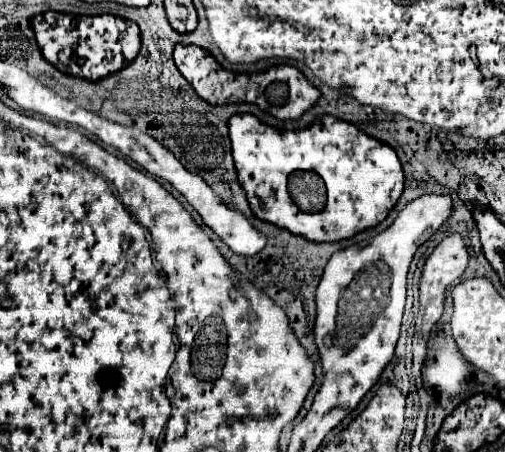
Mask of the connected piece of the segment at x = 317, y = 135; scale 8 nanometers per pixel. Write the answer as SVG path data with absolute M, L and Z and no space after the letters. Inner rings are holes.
M234 115L230 119L232 157L238 171L238 183L246 191L252 213L266 223L300 235L308 241L342 241L364 229L376 227L388 217L402 195L404 173L396 151L386 143L358 131L354 125L324 115L312 127L300 133L278 131L260 123L254 115Z

